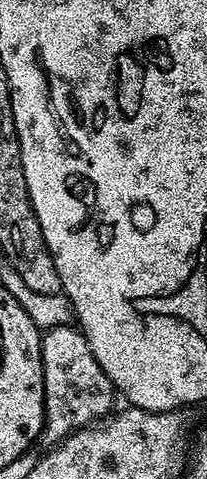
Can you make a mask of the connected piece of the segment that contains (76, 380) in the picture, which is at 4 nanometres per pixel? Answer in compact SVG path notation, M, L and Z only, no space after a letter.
M77 325L57 326L43 333L42 383L46 401L46 424L40 435L43 447L57 446L74 431L97 423L115 409L114 385L104 376L104 368L96 364L96 356Z

